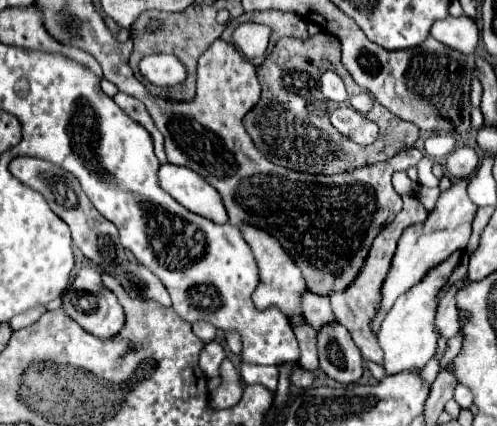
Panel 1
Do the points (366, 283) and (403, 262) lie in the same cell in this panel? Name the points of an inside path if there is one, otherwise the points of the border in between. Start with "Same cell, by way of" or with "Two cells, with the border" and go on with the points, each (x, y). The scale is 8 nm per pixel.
Two cells, with the border (377, 332), (373, 332), (372, 321), (375, 320), (376, 315), (379, 313), (382, 285), (391, 269), (398, 241), (408, 227), (423, 223), (429, 214)

